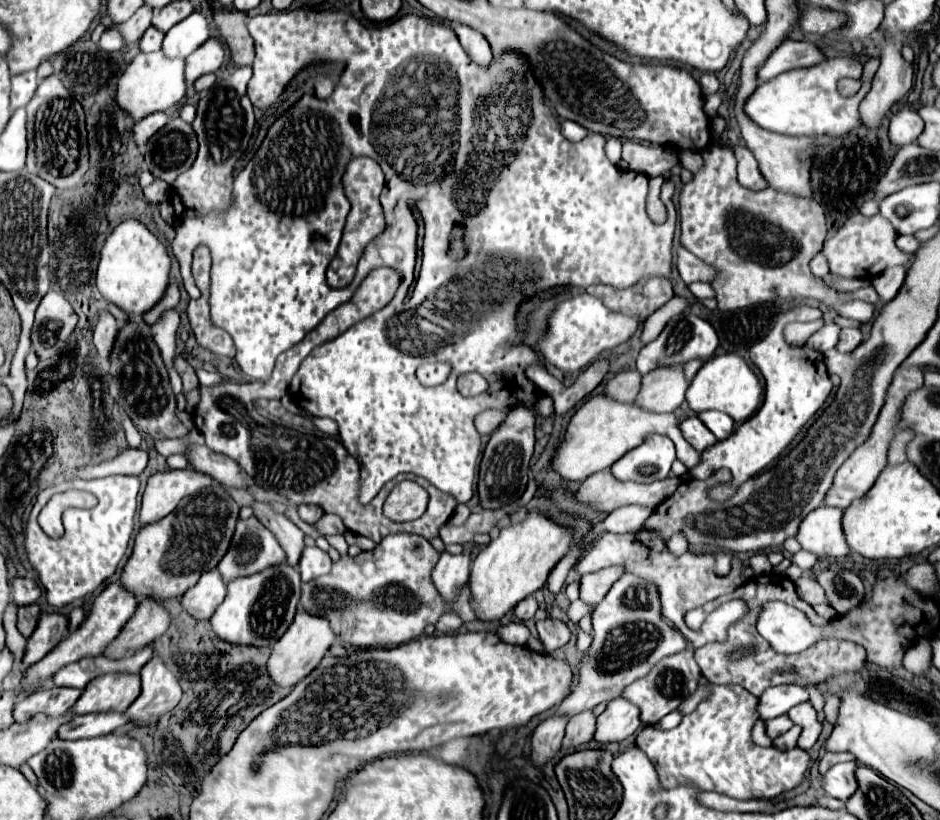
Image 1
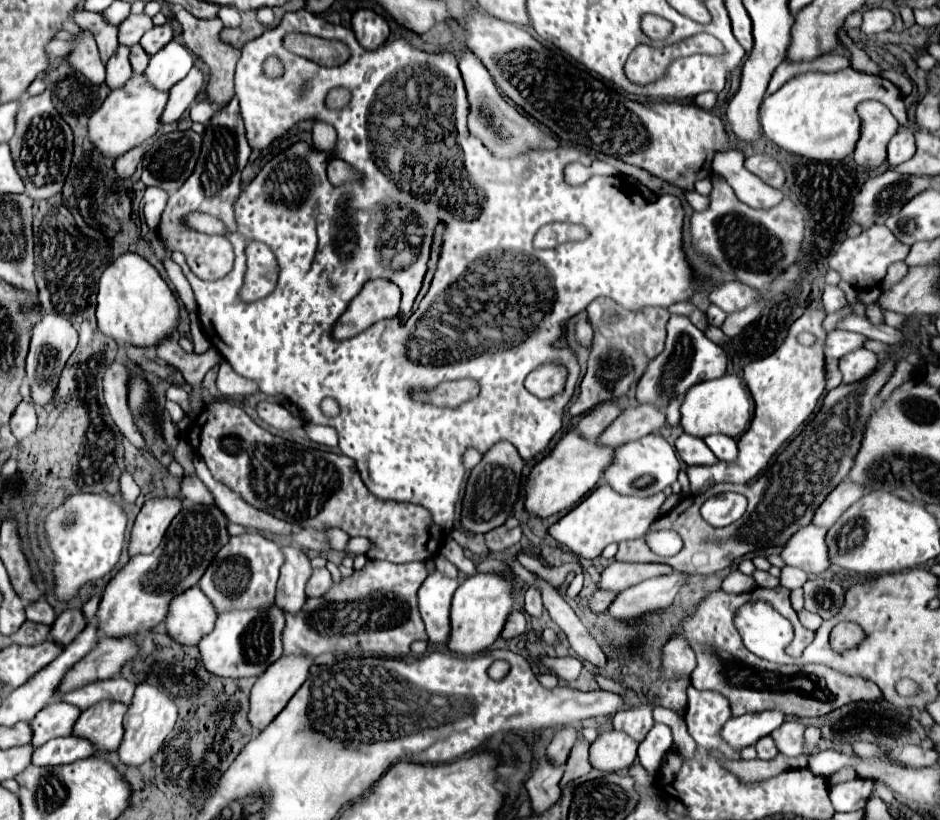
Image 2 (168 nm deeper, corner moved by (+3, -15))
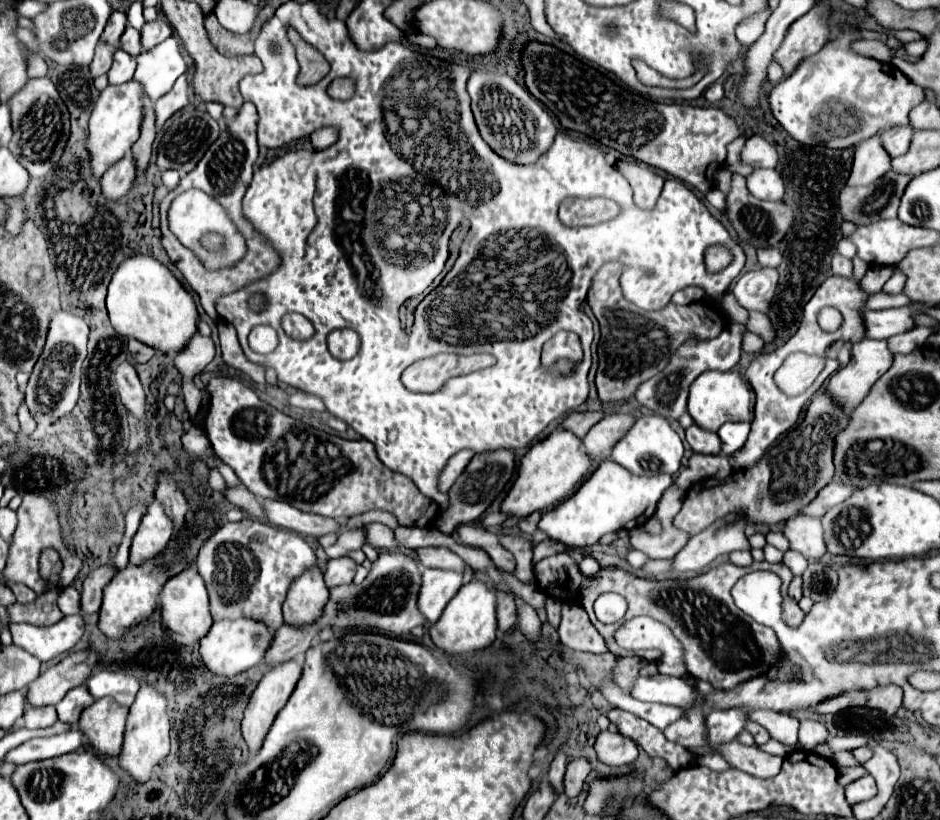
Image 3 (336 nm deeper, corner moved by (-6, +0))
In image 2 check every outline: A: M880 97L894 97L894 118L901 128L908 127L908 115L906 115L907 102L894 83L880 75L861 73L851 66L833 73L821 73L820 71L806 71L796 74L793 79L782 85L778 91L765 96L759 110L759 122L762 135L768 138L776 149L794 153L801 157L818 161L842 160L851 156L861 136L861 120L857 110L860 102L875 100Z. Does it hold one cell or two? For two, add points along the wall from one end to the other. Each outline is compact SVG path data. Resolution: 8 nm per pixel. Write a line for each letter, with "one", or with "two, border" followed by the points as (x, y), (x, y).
A: one

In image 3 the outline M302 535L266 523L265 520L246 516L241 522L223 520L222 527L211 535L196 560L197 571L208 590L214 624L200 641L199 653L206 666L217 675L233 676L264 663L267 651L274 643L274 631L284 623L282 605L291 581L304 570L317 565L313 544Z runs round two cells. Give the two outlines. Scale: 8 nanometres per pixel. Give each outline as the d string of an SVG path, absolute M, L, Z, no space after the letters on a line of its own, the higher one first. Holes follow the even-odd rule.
M246 516L241 522L223 520L222 527L211 535L202 548L196 560L197 571L203 578L208 590L211 615L213 620L236 619L240 616L256 617L266 621L270 629L277 631L284 623L282 605L291 581L301 575L304 570L317 565L316 552L313 544L302 535L266 523L265 520Z
M240 616L236 619L214 621L207 635L201 638L199 653L206 668L210 668L211 672L233 676L264 663L272 643L274 643L274 631L266 621L256 617Z

